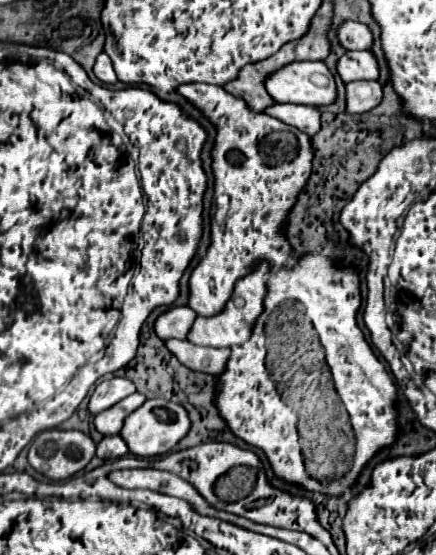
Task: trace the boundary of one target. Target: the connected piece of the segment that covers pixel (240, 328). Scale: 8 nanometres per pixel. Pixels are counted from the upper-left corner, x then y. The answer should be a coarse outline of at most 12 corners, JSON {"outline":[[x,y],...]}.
{"outline":[[270,263],[234,285],[218,315],[196,317],[194,345],[244,345],[262,313]]}

